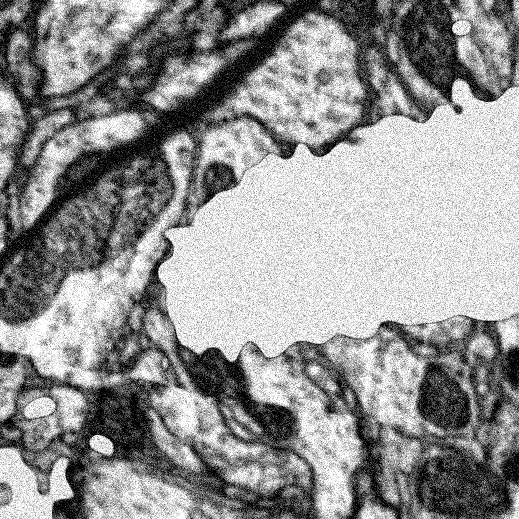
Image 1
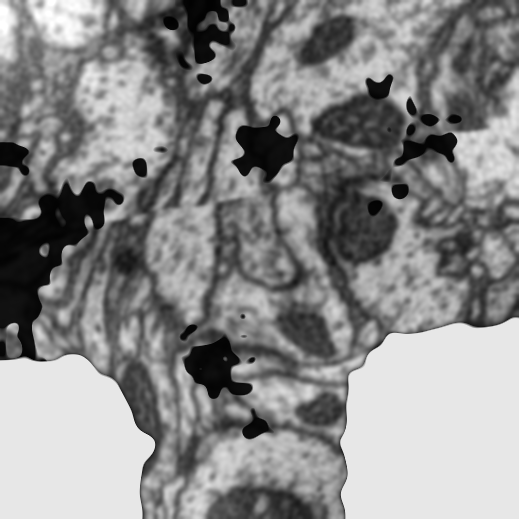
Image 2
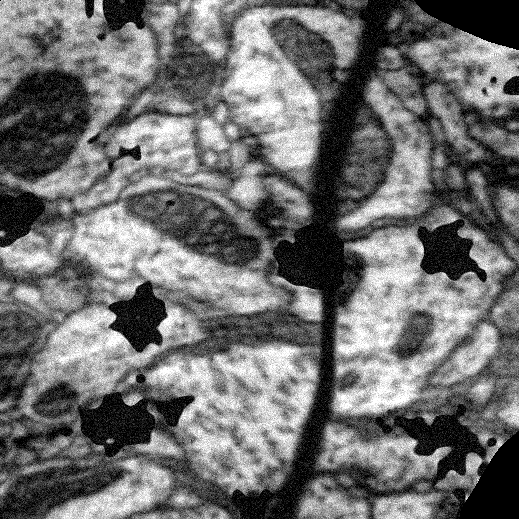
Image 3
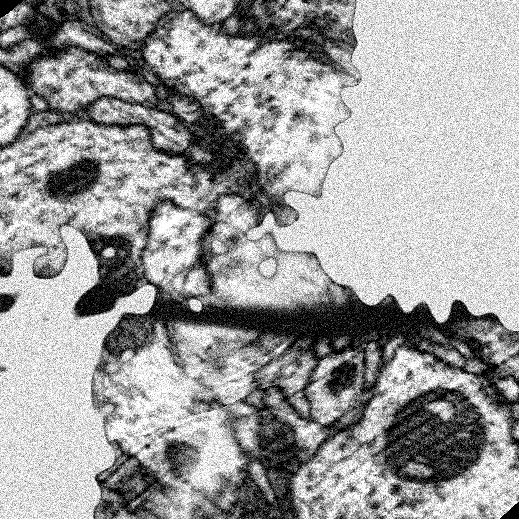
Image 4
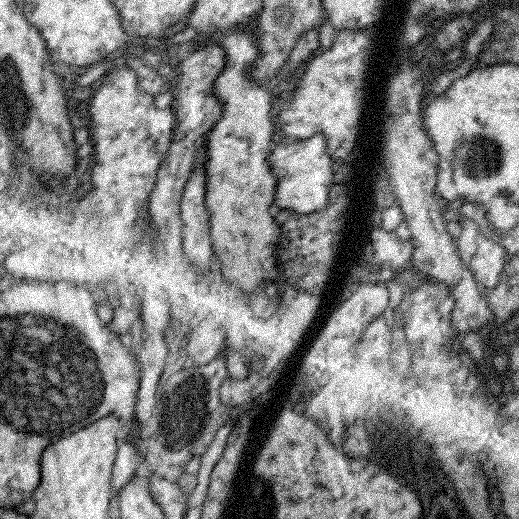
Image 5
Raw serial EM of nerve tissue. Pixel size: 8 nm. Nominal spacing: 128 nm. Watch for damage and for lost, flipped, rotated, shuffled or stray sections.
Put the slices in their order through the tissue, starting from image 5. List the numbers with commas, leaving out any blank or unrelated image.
5, 2, 4, 3, 1

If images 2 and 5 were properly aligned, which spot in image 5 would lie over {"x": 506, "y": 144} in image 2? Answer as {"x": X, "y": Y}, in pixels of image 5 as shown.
{"x": 500, "y": 120}

